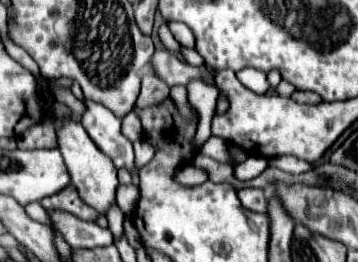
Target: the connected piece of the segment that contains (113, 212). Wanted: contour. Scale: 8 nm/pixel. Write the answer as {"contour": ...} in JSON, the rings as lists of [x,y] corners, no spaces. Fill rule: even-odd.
{"contour":[[[114,203],[114,205],[106,211],[106,217],[108,217],[108,227],[112,229],[114,237],[120,237],[120,233],[122,233],[122,219],[124,219],[124,213],[120,211],[120,207]]]}

